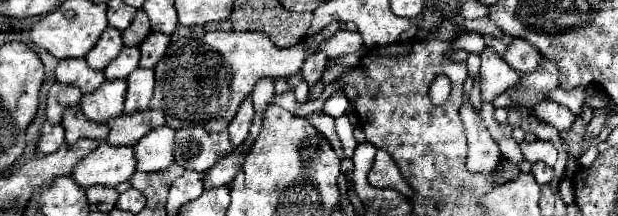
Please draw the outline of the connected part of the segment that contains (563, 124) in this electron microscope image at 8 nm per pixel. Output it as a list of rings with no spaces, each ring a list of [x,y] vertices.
[[[544,100],[534,108],[534,116],[540,120],[546,120],[548,124],[552,124],[556,130],[566,130],[572,126],[572,122],[576,120],[576,114],[572,114],[566,106],[556,104],[552,100]]]

